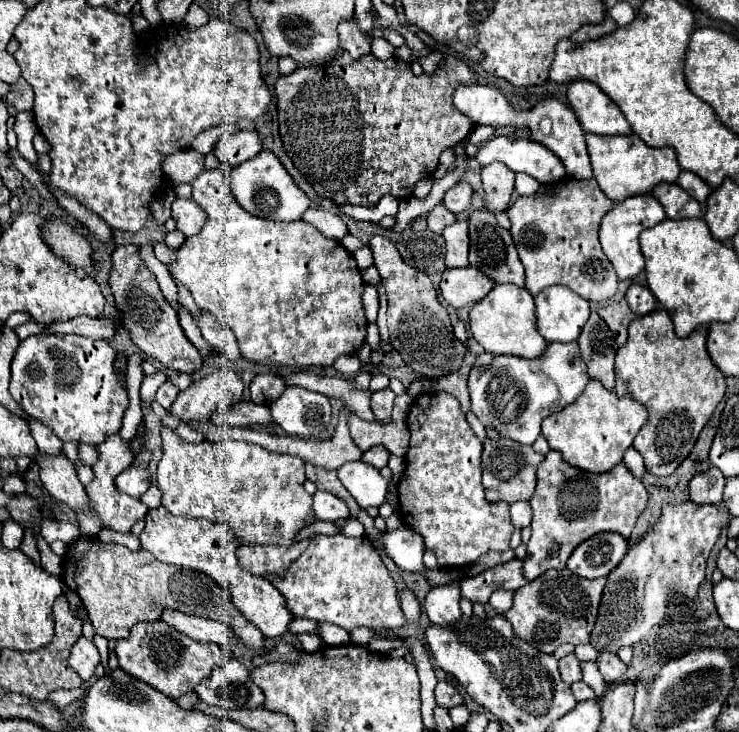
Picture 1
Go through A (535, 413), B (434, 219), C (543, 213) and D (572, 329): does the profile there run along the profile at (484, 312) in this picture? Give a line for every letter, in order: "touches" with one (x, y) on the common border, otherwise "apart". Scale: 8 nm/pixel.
A: touches (523, 356)
B: apart
C: touches (529, 291)
D: touches (535, 321)

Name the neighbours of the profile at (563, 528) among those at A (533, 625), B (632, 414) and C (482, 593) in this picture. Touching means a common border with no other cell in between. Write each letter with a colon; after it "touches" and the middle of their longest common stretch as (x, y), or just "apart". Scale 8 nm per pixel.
A: touches (547, 570)
B: touches (582, 468)
C: touches (524, 574)

